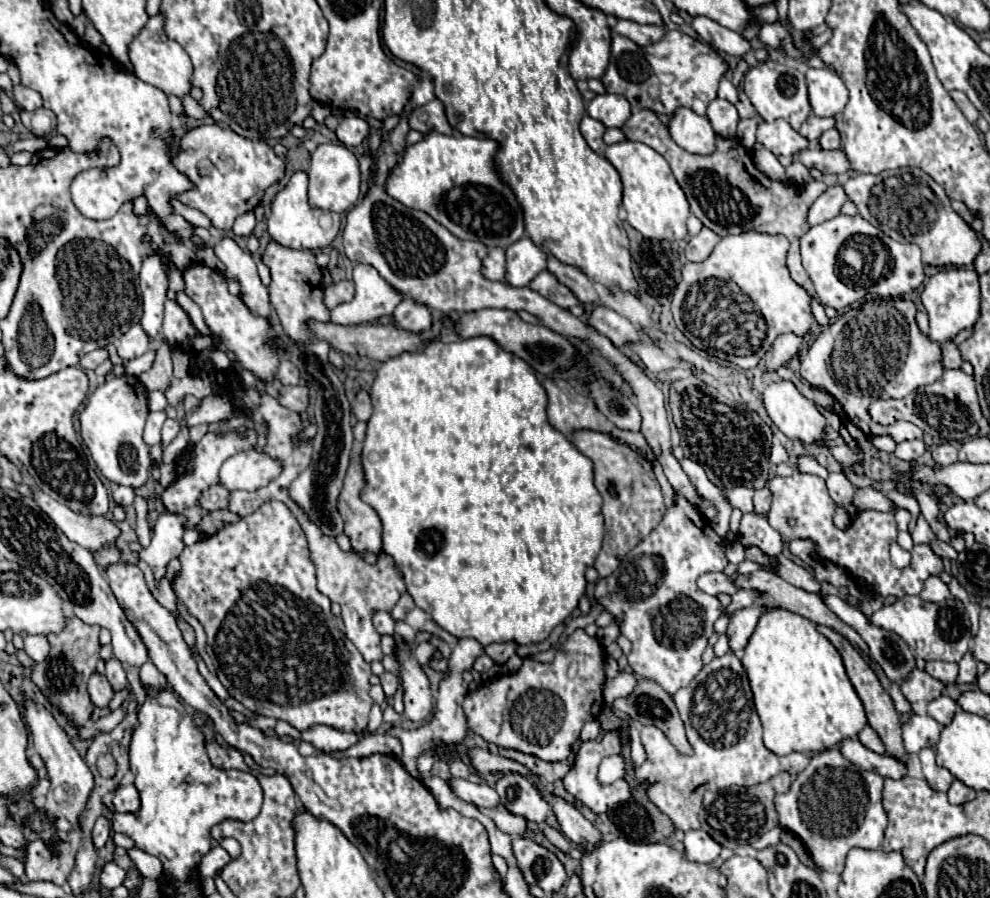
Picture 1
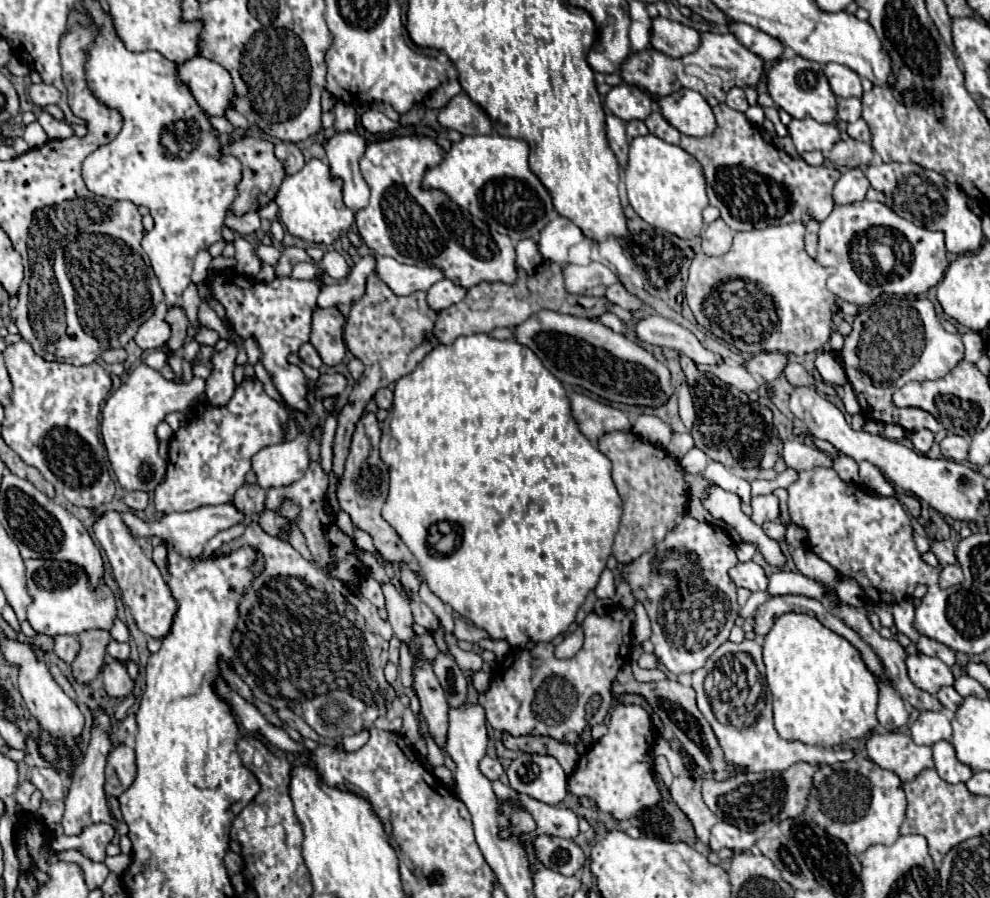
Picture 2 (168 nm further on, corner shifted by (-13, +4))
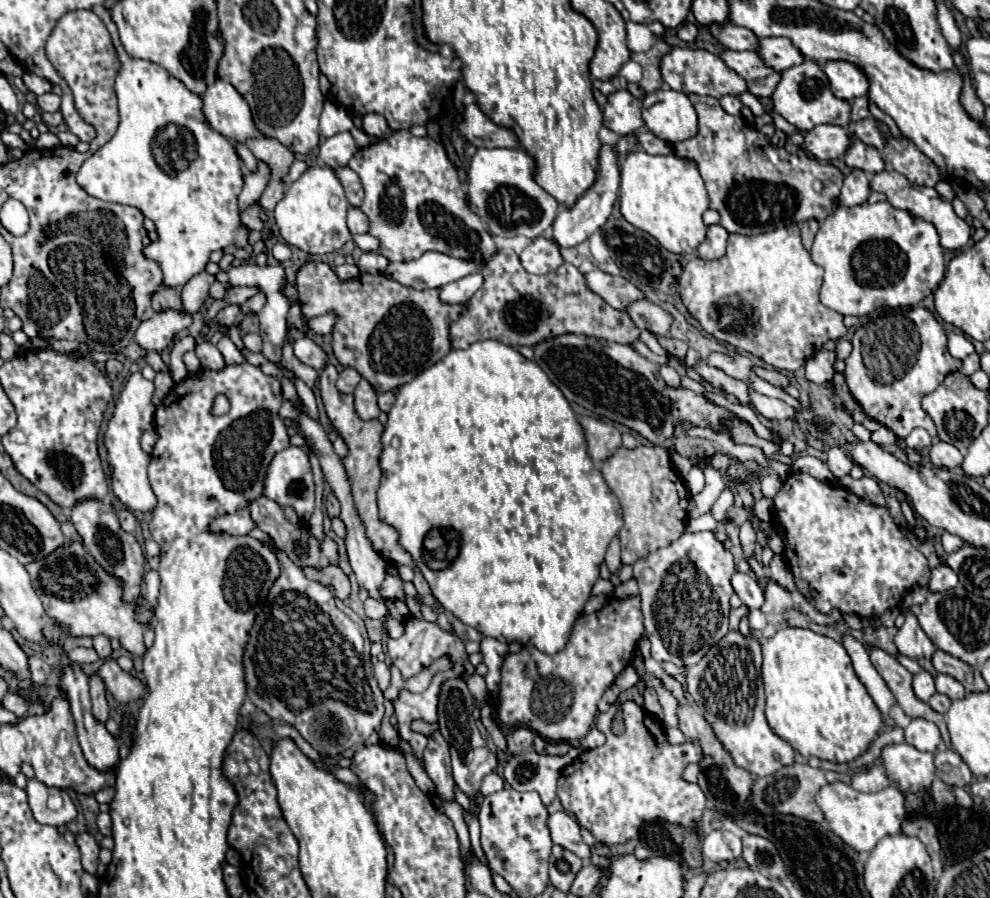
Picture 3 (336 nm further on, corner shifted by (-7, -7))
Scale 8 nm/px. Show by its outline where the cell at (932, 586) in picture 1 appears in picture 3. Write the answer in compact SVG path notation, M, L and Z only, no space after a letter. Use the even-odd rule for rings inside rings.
M946 564L932 570L932 576L930 576L930 590L932 592L946 592L946 590L956 588L956 584L958 584L956 572L952 568L948 568Z

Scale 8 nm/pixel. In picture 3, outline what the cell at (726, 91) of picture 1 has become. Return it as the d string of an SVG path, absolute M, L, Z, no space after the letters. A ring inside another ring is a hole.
M774 110L767 111L773 118L773 123L777 129L782 130L787 135L792 135L794 133L800 133L804 136L804 131L798 130L796 127L792 126L789 122L787 122L784 118L782 118L779 114L777 114Z

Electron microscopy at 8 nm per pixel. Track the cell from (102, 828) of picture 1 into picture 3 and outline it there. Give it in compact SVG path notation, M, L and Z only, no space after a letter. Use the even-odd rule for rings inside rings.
M82 832L82 834L76 836L76 844L78 844L78 848L80 848L80 856L82 856L82 866L84 866L84 870L90 872L90 874L96 874L100 846L98 846L98 842L94 840L94 836L88 834L88 832Z

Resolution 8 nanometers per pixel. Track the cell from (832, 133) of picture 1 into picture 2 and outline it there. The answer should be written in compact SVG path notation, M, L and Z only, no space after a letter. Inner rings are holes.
M858 119L858 121L850 123L848 129L846 129L846 133L848 133L850 137L854 137L854 139L860 139L860 141L870 141L870 137L872 137L870 127L866 125L864 119Z

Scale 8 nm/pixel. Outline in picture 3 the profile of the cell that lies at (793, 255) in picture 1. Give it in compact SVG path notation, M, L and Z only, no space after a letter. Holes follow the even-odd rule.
M808 220L808 222L798 224L798 226L800 226L800 234L802 234L802 244L804 244L806 250L810 250L812 240L814 240L814 236L818 232L818 222L816 220Z

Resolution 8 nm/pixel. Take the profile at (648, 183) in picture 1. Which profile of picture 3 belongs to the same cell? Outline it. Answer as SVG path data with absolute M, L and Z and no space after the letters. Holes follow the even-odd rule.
M642 150L630 152L622 164L620 212L636 228L654 236L674 254L686 254L706 236L702 214L708 210L708 194L704 180L692 160L670 156L652 156Z

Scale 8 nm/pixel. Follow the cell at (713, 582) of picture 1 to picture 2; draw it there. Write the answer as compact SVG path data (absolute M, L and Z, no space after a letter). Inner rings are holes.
M754 561L748 563L738 563L736 567L730 569L730 577L738 587L746 587L750 591L764 591L768 585L768 577L760 565Z

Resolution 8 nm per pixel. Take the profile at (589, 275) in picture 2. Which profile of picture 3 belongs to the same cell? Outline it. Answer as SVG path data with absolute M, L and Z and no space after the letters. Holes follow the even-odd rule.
M594 270L594 272L584 274L584 278L586 278L588 290L598 294L602 300L606 300L616 310L622 310L630 302L644 298L636 286L632 286L628 280L620 276L610 276L602 270Z

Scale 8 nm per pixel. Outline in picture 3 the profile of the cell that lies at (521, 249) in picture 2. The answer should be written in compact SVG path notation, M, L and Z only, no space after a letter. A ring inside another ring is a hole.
M536 238L530 242L530 246L524 248L520 262L528 274L548 274L550 270L556 270L564 260L552 240Z

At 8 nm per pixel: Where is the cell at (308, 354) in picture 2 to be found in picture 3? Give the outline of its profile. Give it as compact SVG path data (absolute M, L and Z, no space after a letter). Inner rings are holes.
M302 338L294 344L294 356L306 364L306 366L312 366L314 370L322 370L324 364L326 364L326 352L316 344L312 342L310 338Z

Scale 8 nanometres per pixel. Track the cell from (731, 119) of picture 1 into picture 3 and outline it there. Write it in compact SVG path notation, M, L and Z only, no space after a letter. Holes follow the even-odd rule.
M722 96L722 98L720 98L720 106L722 106L728 114L732 114L732 116L740 116L740 110L744 108L744 104L740 102L740 98L736 98L736 96Z

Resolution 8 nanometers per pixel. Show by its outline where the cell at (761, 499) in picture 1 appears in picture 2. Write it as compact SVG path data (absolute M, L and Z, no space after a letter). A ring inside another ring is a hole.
M774 495L752 497L750 507L752 507L750 519L752 519L756 525L762 525L764 521L776 521L776 519L778 519L778 499L776 499Z

